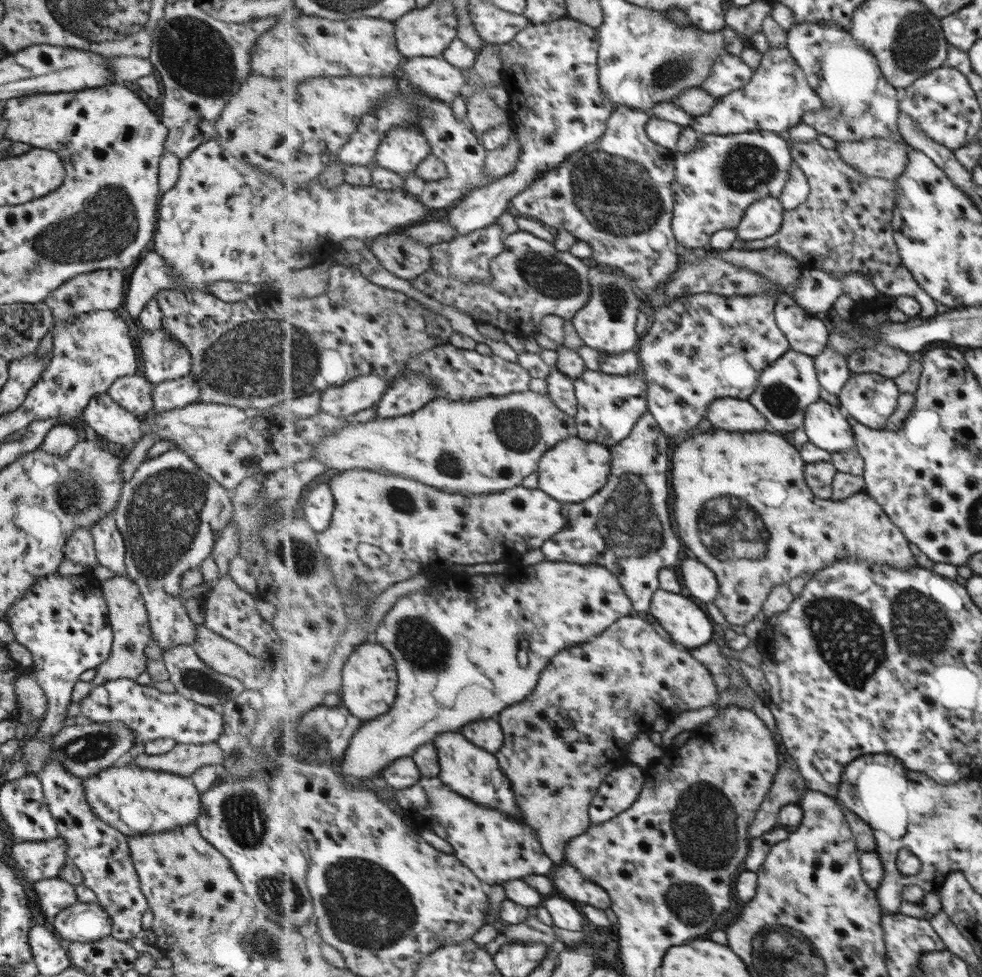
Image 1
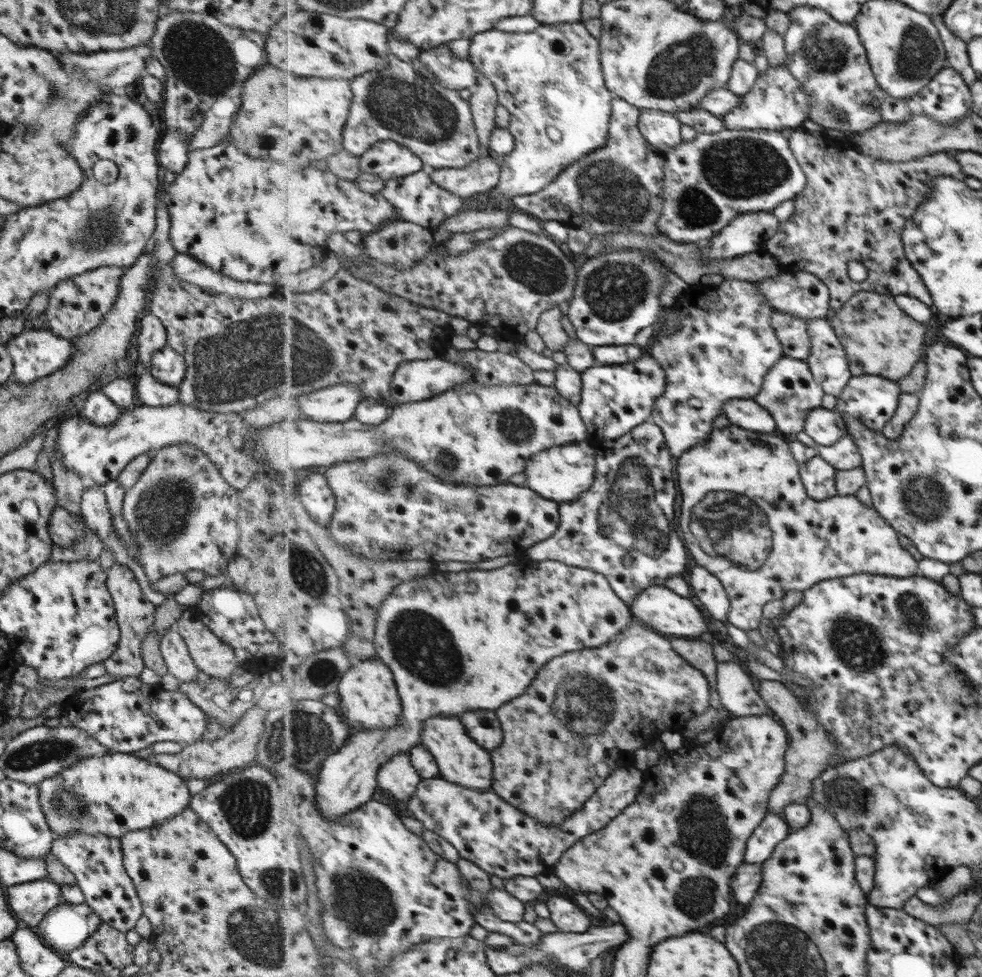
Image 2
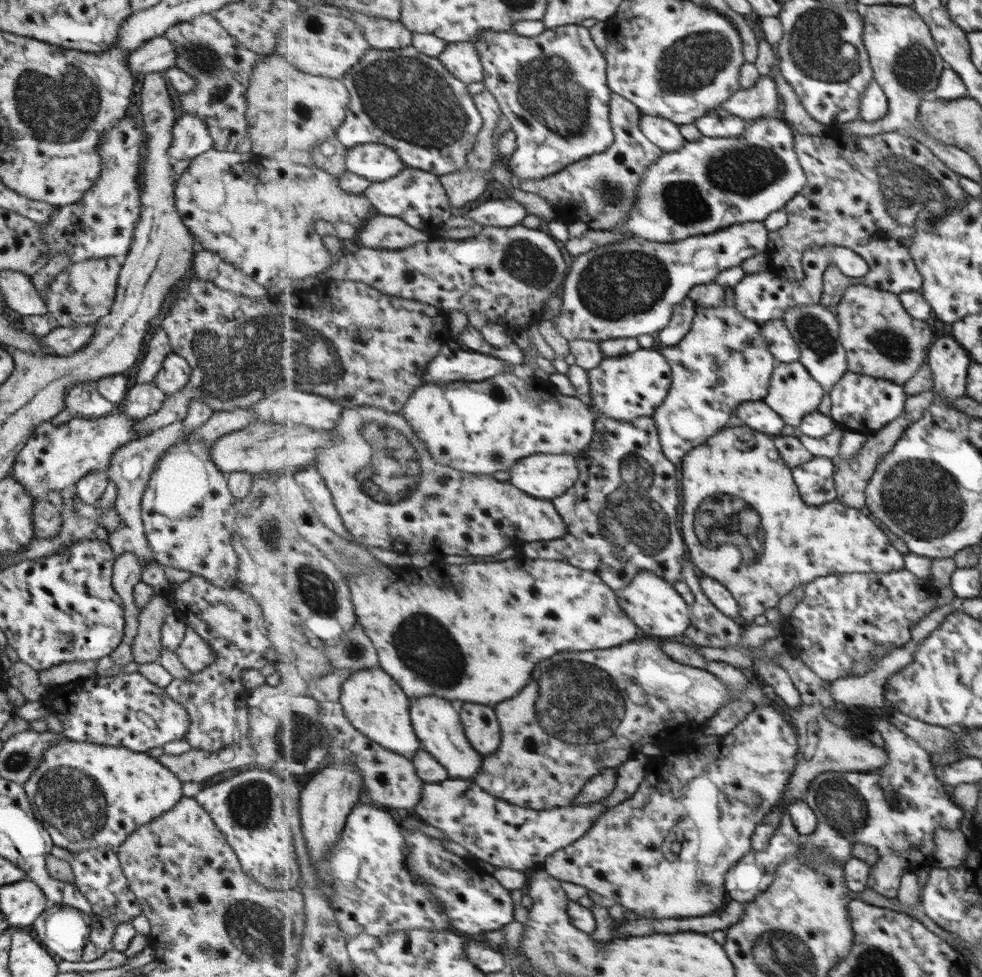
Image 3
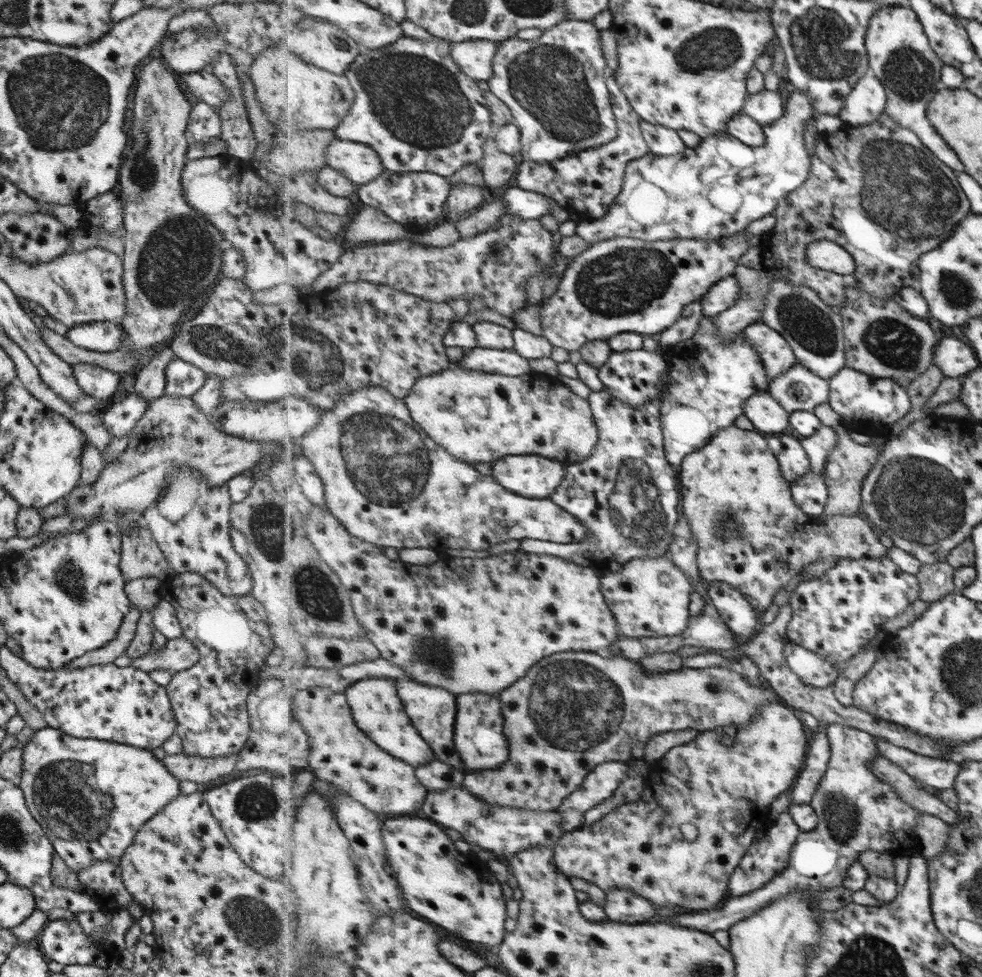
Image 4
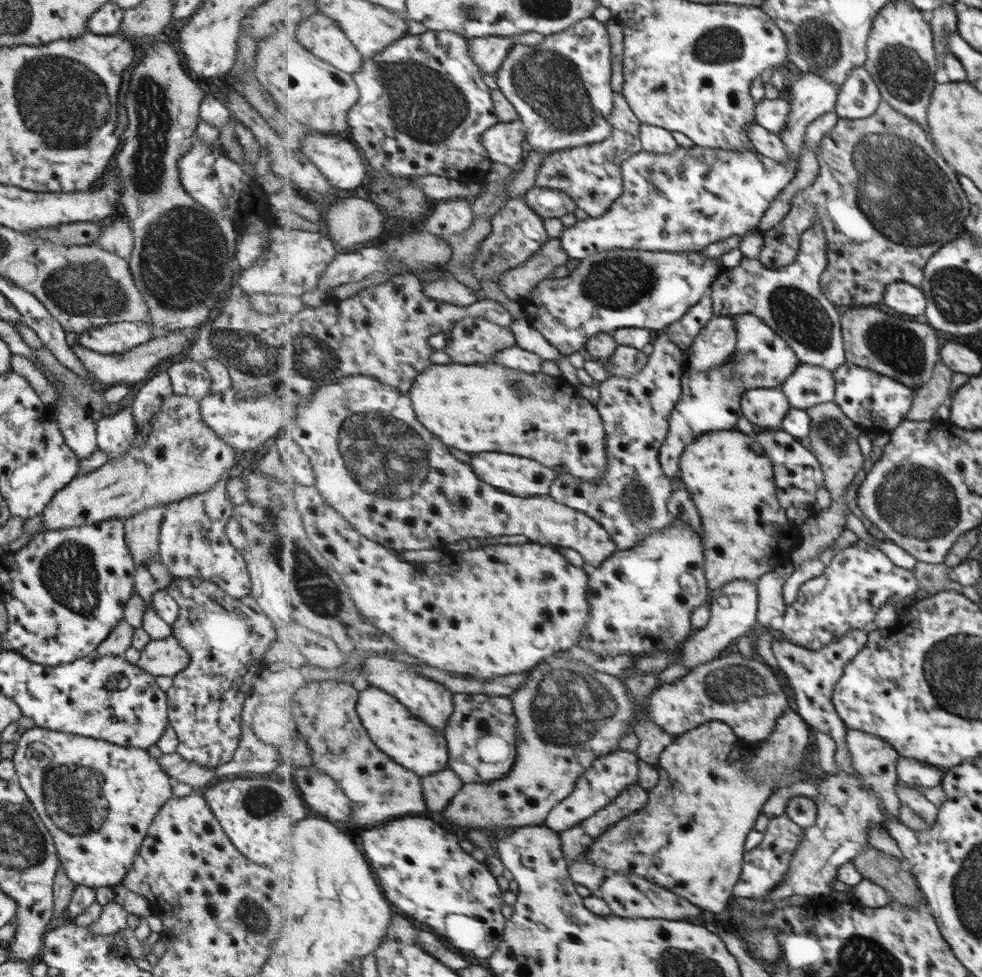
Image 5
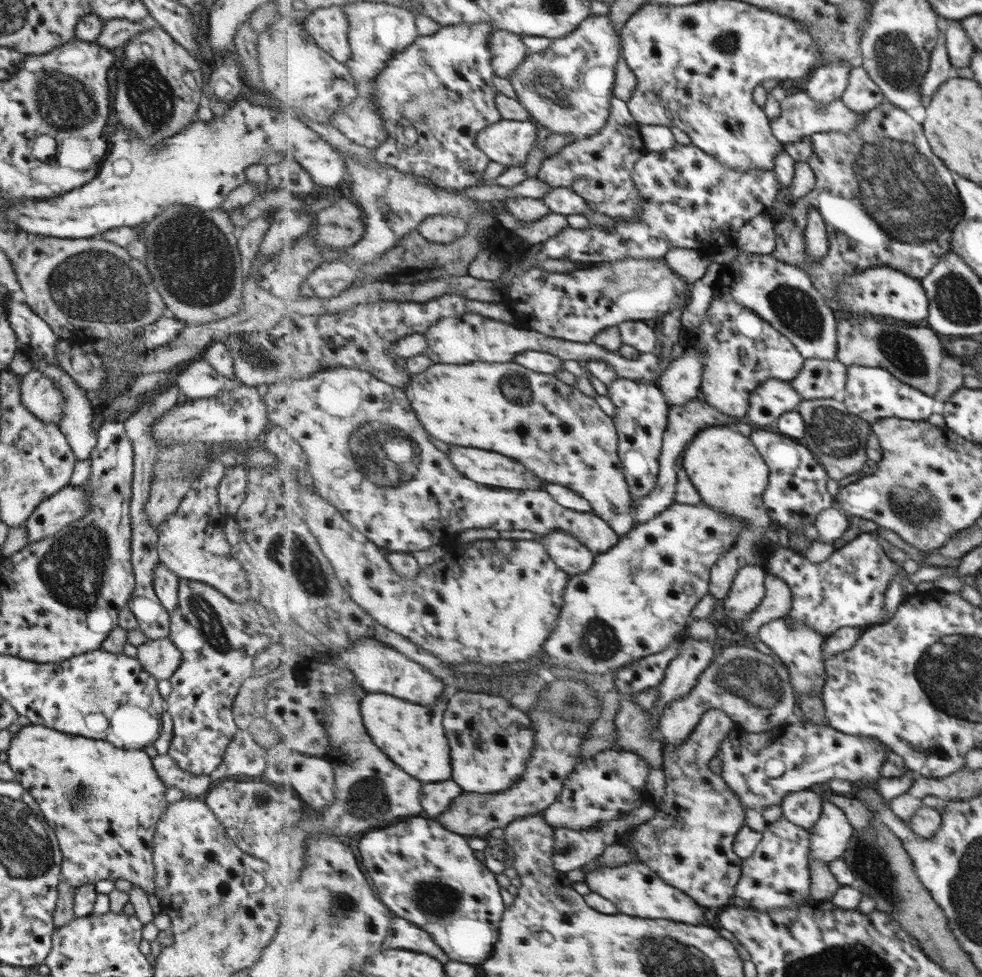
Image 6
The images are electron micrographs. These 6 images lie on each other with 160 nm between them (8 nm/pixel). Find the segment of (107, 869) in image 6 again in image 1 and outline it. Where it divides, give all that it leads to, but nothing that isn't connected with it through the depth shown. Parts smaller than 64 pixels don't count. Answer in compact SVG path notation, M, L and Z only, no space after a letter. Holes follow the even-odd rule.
M123 765L100 770L82 779L87 806L95 818L126 838L151 835L194 823L199 815L200 794L190 777Z

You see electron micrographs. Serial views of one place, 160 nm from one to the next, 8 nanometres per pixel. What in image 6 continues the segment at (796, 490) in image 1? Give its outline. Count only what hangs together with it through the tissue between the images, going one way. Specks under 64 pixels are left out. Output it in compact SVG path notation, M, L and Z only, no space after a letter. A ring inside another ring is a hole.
M727 425L711 426L703 430L687 448L682 462L685 470L691 474L691 481L699 486L699 494L703 494L702 502L725 514L734 514L748 524L734 546L711 568L710 593L722 600L730 596L735 577L744 566L758 564L767 567L769 554L766 551L770 553L771 550L766 538L774 524L770 511L764 505L764 494L770 485L770 467L753 446L751 438L727 428Z

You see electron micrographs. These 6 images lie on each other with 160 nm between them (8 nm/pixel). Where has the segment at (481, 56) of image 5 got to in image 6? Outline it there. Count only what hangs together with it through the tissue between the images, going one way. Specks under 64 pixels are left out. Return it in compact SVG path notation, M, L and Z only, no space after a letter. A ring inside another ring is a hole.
M495 29L490 36L490 51L494 72L506 79L532 53L521 34L501 29Z

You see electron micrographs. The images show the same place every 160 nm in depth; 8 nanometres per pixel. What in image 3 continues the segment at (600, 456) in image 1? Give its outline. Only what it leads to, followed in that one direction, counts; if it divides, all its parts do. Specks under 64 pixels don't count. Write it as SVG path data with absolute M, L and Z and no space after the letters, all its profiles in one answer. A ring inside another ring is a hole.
M534 454L515 462L509 482L535 498L552 501L579 481L578 461L572 454Z

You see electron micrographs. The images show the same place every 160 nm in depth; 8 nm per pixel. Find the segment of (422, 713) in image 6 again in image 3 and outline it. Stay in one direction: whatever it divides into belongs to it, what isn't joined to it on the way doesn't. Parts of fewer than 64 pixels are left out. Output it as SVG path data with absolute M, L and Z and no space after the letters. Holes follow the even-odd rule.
M381 665L355 670L355 673L342 684L340 702L344 706L347 718L350 718L363 734L381 746L411 760L419 749L423 749L412 722L411 699Z

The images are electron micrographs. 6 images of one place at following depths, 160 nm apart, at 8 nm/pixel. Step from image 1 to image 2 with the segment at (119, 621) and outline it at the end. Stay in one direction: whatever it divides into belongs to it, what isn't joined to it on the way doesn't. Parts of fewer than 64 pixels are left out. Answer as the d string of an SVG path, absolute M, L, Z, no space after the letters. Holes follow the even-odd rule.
M113 564L105 573L106 589L110 594L111 603L113 603L115 610L114 617L119 629L119 638L116 649L101 663L109 676L117 676L117 678L137 677L144 667L140 655L141 643L152 628L155 607L141 593L138 582L130 568L122 564Z

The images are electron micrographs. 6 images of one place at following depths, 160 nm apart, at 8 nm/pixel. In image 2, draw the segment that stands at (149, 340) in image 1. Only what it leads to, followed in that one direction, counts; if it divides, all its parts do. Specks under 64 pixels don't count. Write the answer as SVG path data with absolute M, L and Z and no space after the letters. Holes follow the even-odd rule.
M163 346L149 360L148 374L157 382L167 386L177 387L186 372L184 359L179 357L169 346Z

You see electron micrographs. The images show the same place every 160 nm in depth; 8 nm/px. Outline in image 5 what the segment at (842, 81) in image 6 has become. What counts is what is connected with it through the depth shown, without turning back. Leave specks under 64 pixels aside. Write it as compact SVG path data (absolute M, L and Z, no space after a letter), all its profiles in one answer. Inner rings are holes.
M803 73L799 79L788 86L788 90L791 112L788 116L787 128L780 134L781 140L790 152L786 163L769 159L759 152L737 152L699 145L680 146L669 154L655 154L645 150L638 152L623 161L624 191L611 208L603 216L588 216L579 221L576 226L565 227L560 239L570 258L582 261L594 254L614 248L645 249L653 252L703 252L709 245L758 229L774 200L797 176L802 153L805 151L807 127L824 114L836 112L840 87L823 76Z

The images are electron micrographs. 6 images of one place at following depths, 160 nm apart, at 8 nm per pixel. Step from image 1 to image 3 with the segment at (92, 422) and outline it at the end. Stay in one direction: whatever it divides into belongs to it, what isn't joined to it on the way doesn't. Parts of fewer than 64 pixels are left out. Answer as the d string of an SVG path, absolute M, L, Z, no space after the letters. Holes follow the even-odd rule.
M74 384L65 390L65 409L76 416L94 419L111 412L113 404L104 400L93 384Z

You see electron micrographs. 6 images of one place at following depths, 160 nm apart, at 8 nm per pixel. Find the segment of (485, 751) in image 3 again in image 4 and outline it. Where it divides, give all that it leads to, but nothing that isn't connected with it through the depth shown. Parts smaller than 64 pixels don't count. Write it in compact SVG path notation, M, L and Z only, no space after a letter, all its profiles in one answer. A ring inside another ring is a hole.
M485 693L458 695L458 718L455 725L455 742L458 747L458 751L461 753L464 768L467 770L466 774L478 770L498 769L505 761L509 760L510 744L508 740L505 740L505 750L503 750L503 738L501 738L501 736L505 736L505 734L503 734L503 724L506 724L506 721L505 715L502 713L502 701L499 699L499 696L493 695L493 698L491 698L489 694ZM481 726L483 726L483 728L487 728L487 730L491 730L491 734L493 734L493 732L497 732L497 734L499 734L499 736L493 736L493 740L495 740L495 742L493 742L493 746L499 746L499 742L501 742L501 752L497 752L497 750L495 750L495 752L481 752L481 744L479 744L477 734L475 734L475 732L483 730ZM499 738L501 738L501 740L499 740ZM497 740L499 740L499 742L497 742Z

